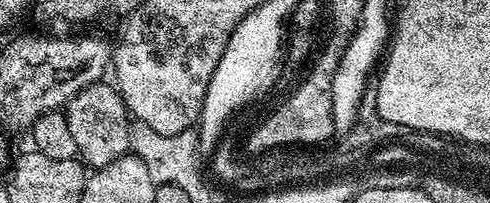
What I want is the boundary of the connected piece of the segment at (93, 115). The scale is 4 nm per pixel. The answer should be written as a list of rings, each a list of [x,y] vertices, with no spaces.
[[[93,82],[83,87],[76,96],[68,101],[65,115],[71,137],[74,138],[78,155],[92,169],[105,168],[130,151],[129,111],[120,92],[114,85]]]

